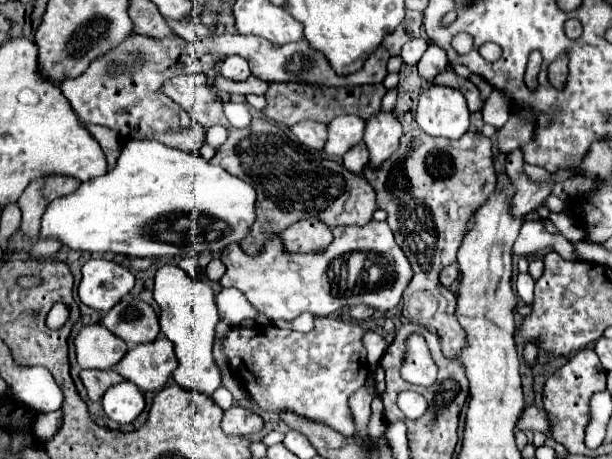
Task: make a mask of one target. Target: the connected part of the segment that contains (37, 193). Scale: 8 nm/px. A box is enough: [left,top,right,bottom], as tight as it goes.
[17,176,79,240]

